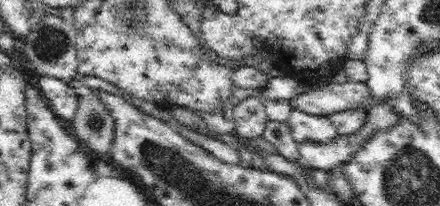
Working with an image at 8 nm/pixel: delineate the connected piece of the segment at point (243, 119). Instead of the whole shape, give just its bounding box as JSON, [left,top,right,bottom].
[234,95,267,140]

